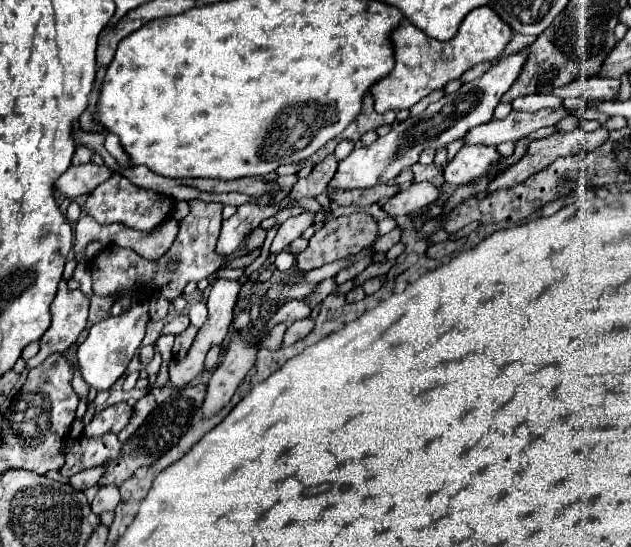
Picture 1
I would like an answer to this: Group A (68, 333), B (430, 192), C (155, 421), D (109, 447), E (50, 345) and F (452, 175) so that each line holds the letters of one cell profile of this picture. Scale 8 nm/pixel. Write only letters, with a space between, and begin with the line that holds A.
A E
B
C
D
F

